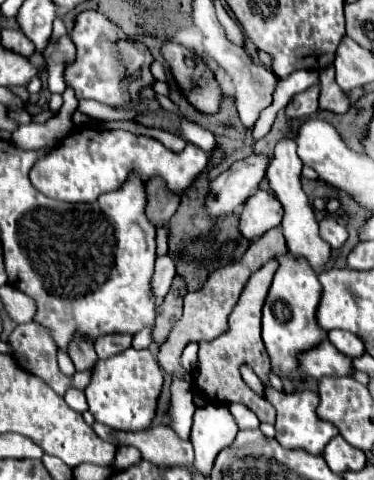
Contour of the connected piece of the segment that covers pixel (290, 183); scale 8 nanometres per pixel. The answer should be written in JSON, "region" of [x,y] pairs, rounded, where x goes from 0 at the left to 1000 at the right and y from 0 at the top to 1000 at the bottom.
{"region":[[[746,296],[735,304],[735,325],[714,354],[714,375],[719,375],[725,396],[757,421],[757,433],[762,433],[751,475],[757,475],[757,492],[767,500],[773,525],[789,529],[789,538],[821,542],[842,567],[858,567],[869,546],[885,533],[885,513],[853,492],[853,463],[842,454],[842,442],[837,442],[837,429],[826,425],[821,404],[805,392],[805,350],[810,350],[810,338],[794,325],[794,304]]]}

